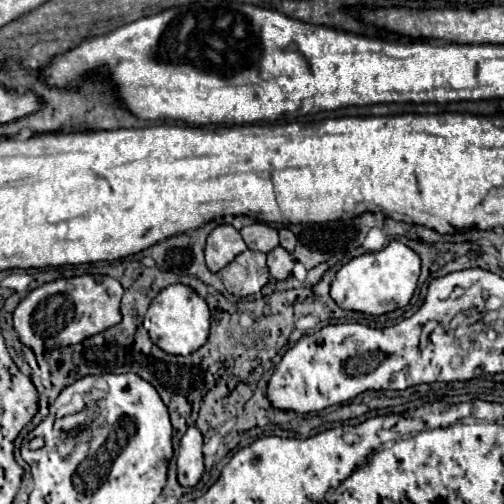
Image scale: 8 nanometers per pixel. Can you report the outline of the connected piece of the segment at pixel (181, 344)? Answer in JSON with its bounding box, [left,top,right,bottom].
[144,284,210,356]

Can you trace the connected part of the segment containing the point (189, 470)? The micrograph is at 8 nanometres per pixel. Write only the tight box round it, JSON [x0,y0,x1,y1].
[176,426,204,486]

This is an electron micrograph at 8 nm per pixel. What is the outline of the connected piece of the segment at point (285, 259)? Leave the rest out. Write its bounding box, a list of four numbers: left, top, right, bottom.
[268,246,294,280]

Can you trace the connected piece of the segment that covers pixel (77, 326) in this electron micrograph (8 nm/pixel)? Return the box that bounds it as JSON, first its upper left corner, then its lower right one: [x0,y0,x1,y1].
[14,274,124,350]

